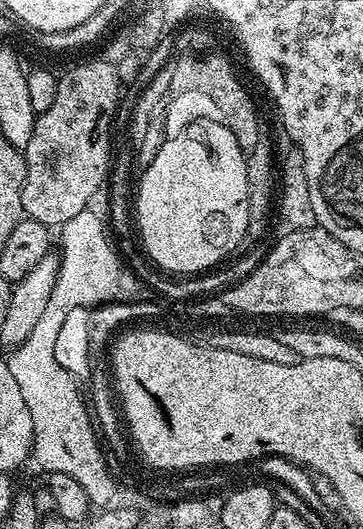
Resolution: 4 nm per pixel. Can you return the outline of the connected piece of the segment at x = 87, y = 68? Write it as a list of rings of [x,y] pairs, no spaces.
[[[111,60],[84,61],[61,72],[59,78],[53,105],[37,116],[34,135],[30,135],[30,143],[22,150],[26,163],[26,183],[22,187],[24,216],[49,227],[64,226],[86,209],[95,192],[105,188],[113,164],[112,133],[122,92]]]

